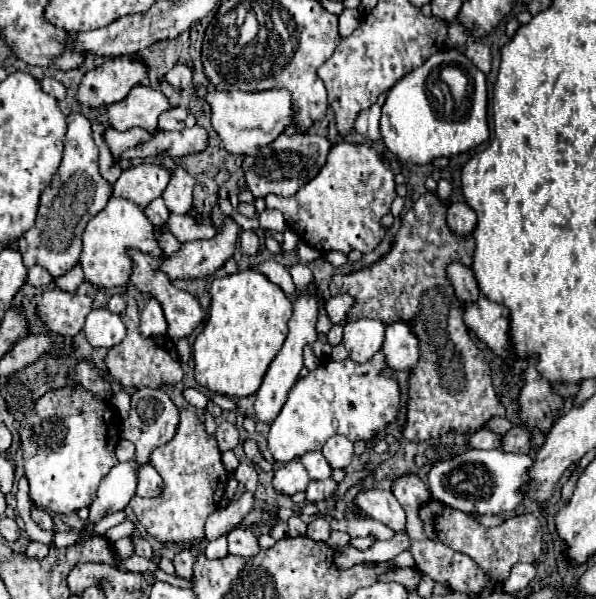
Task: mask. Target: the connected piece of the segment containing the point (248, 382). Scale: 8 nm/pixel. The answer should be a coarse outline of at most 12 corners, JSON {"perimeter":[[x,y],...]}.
{"perimeter":[[260,272],[214,278],[196,382],[256,394],[292,304]]}

